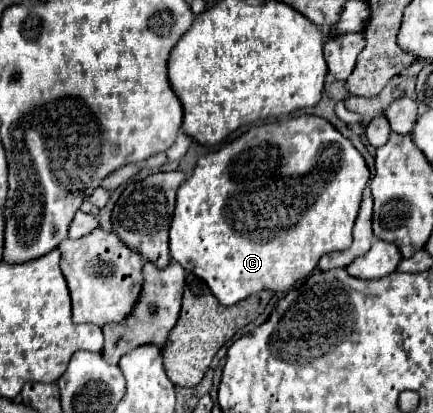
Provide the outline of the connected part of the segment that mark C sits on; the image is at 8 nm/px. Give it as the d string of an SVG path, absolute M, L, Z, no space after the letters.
M300 115L300 117L294 117L294 119L286 119L286 121L272 121L272 123L252 127L242 137L224 145L222 149L200 157L192 177L188 177L182 183L182 187L178 189L178 203L176 203L174 219L172 219L172 225L170 225L170 255L184 269L192 271L196 277L206 281L206 285L210 287L210 291L214 293L214 297L222 305L236 305L238 301L242 301L248 295L258 293L262 289L268 289L268 291L284 291L286 289L288 291L298 279L308 277L314 271L314 267L318 265L318 259L324 253L342 251L342 249L352 245L352 227L354 227L354 221L356 221L356 215L358 215L358 209L360 209L360 201L362 201L362 191L364 191L368 179L370 179L370 171L364 163L364 157L356 151L356 147L350 143L350 139L342 137L322 117Z

